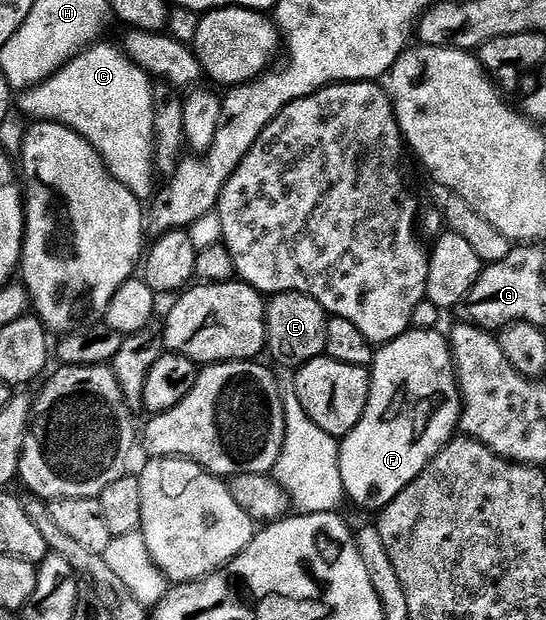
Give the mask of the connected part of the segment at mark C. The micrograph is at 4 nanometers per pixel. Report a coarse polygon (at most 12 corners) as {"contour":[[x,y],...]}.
{"contour":[[106,42],[19,96],[137,199],[154,195],[150,77]]}

